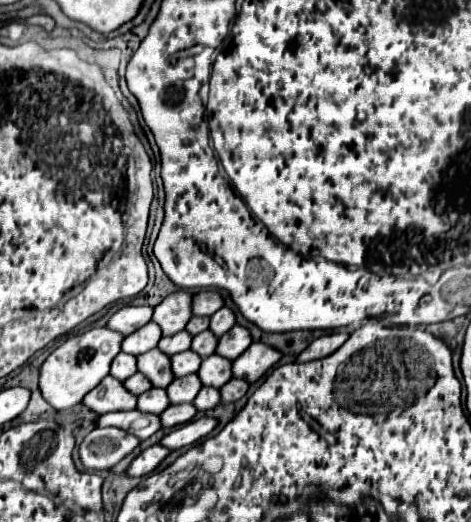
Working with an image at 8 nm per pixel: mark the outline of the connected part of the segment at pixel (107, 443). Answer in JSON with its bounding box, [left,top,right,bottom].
[79,428,137,470]

